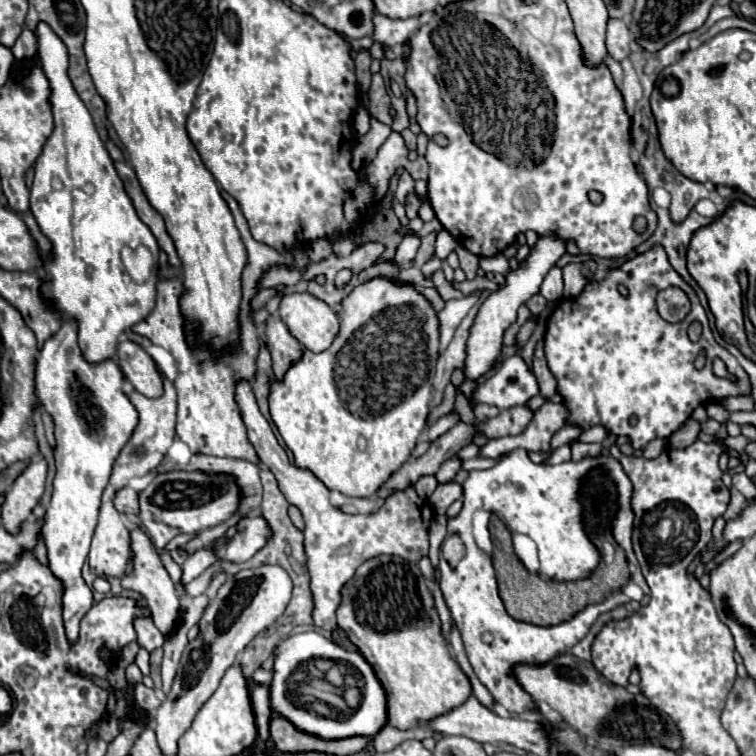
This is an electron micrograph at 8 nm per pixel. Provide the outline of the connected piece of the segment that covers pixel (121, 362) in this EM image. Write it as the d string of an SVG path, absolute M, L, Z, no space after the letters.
M122 341L118 345L118 367L124 377L146 397L162 395L162 379L158 375L154 359L134 341Z

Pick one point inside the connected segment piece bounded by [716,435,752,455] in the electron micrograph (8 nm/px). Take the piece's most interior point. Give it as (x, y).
(739, 443)

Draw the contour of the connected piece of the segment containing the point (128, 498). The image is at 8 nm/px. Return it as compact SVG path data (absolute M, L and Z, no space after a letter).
M122 487L114 495L114 507L120 513L138 513L138 493L132 491L130 487Z

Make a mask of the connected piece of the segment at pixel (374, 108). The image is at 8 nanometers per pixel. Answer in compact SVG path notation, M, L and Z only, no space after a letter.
M380 73L372 75L372 85L368 89L368 95L370 95L370 113L380 123L390 125L392 123L392 117L390 117L390 97L388 97L388 93L384 89L384 81L382 81Z

